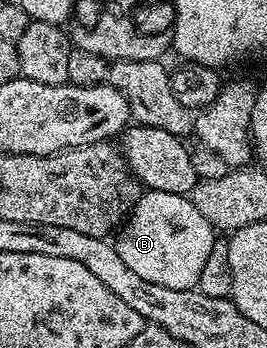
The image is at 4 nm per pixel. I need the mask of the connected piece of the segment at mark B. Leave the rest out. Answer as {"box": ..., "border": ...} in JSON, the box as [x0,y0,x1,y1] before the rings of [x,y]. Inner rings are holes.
{"box":[115,190,217,290],"border":[[[147,190],[118,229],[118,236],[115,249],[133,274],[145,278],[145,282],[169,286],[169,290],[185,290],[198,285],[217,232],[184,193]]]}

